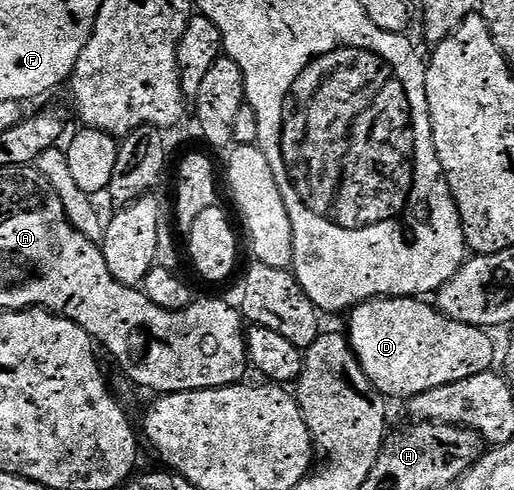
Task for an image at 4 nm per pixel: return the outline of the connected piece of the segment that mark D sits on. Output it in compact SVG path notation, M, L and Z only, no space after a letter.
M419 296L410 298L370 298L367 302L350 311L351 323L345 329L346 337L351 344L351 351L357 356L365 376L375 385L383 397L388 400L402 398L408 400L419 393L430 389L441 388L442 385L453 384L455 381L466 380L469 376L486 374L496 365L495 342L486 329L467 326L447 317L442 310L431 306L430 301Z

